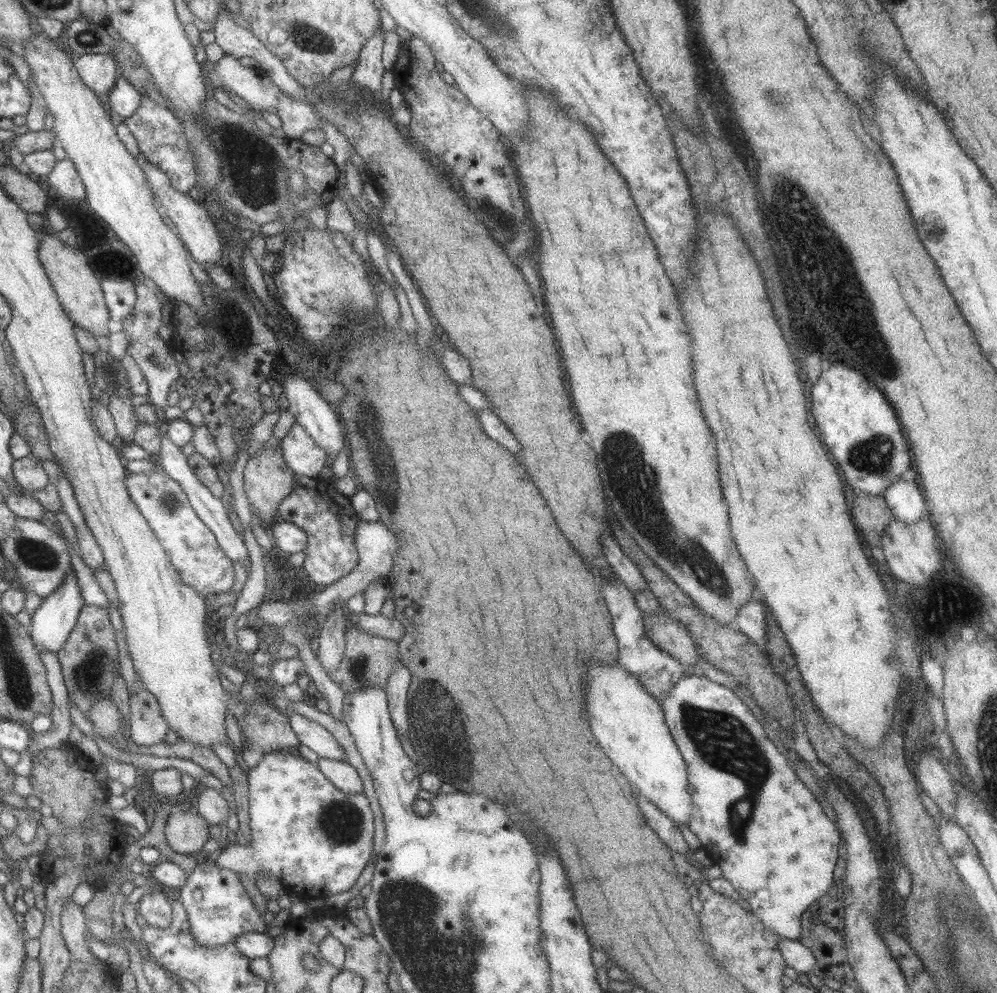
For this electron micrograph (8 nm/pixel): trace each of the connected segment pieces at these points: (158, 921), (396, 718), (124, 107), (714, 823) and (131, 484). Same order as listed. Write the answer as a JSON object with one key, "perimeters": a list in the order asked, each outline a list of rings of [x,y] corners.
{"perimeters":[[[[159,887],[153,892],[146,892],[136,909],[151,927],[168,928],[171,925],[173,904],[170,904]]],[[[397,662],[395,671],[391,674],[385,688],[389,713],[394,726],[396,726],[399,738],[408,736],[408,729],[410,729],[408,714],[409,700],[407,697],[410,681],[411,674],[408,668],[401,662]]],[[[119,76],[105,101],[108,102],[108,106],[116,116],[126,120],[133,116],[140,106],[141,95],[135,86],[132,86],[124,77]]],[[[686,674],[672,687],[668,694],[665,694],[661,705],[670,734],[676,741],[686,763],[689,785],[694,787],[694,792],[691,794],[693,817],[689,822],[689,828],[700,839],[701,846],[704,846],[708,856],[721,868],[722,877],[729,880],[740,896],[748,900],[750,912],[755,914],[764,923],[764,926],[773,930],[779,937],[798,941],[802,933],[802,915],[815,900],[828,893],[828,890],[833,886],[834,876],[832,872],[836,868],[841,839],[837,826],[828,819],[818,799],[799,779],[793,769],[793,764],[790,764],[786,756],[778,752],[775,742],[768,738],[767,725],[758,721],[750,708],[730,688],[707,679],[702,674]]],[[[160,467],[146,474],[128,473],[125,482],[130,498],[146,518],[182,580],[202,594],[205,603],[208,595],[230,593],[235,579],[233,561],[218,545],[214,532],[196,515],[184,488]]]]}

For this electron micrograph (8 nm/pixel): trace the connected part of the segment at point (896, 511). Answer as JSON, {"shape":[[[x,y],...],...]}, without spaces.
{"shape":[[[900,479],[890,485],[882,494],[893,512],[893,518],[906,524],[918,523],[928,518],[927,500],[921,485],[910,480]]]}

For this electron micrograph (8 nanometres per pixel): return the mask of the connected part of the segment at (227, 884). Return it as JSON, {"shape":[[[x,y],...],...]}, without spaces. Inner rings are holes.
{"shape":[[[212,858],[202,859],[187,876],[187,883],[180,890],[180,901],[186,909],[196,943],[206,949],[234,943],[238,936],[246,932],[266,933],[269,928],[266,925],[269,919],[255,909],[239,874],[226,868],[218,868]]]}

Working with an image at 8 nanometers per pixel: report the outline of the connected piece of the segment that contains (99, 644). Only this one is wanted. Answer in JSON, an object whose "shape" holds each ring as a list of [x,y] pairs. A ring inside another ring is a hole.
{"shape":[[[84,605],[80,610],[77,625],[69,634],[62,650],[57,654],[61,671],[67,686],[67,698],[88,719],[95,702],[101,698],[111,698],[117,681],[118,646],[116,636],[119,632],[110,621],[109,612],[100,606]]]}

